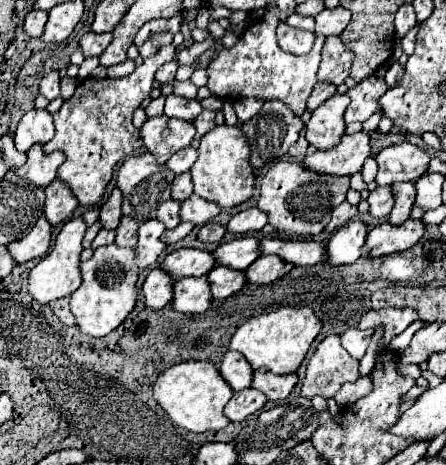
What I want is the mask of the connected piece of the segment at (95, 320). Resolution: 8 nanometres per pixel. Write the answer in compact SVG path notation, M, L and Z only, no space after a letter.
M112 243L106 247L98 247L92 259L80 265L82 285L78 291L72 293L70 309L82 333L90 337L104 337L114 331L120 323L124 323L124 319L132 313L138 299L136 283L140 275L140 269L134 259L136 251L132 247L118 247L116 243Z

